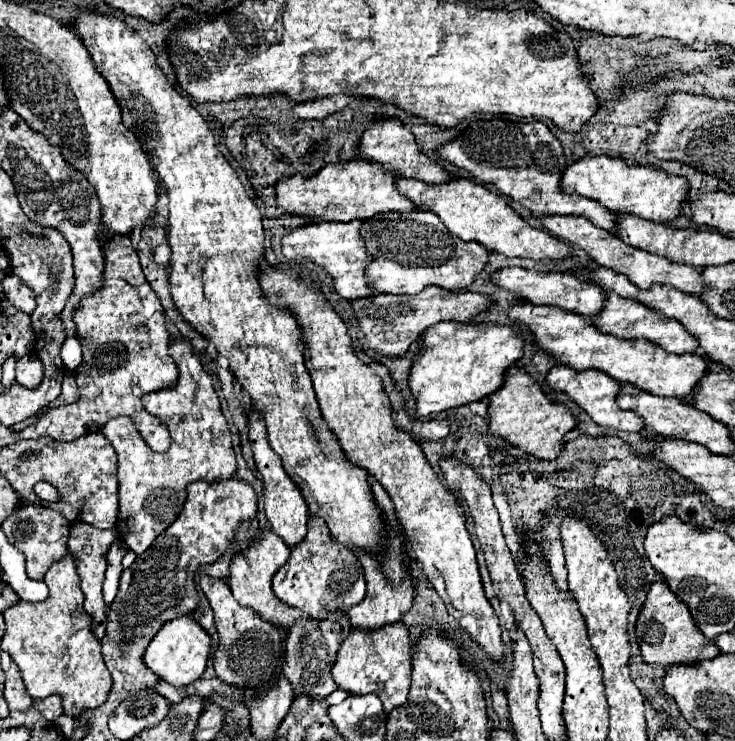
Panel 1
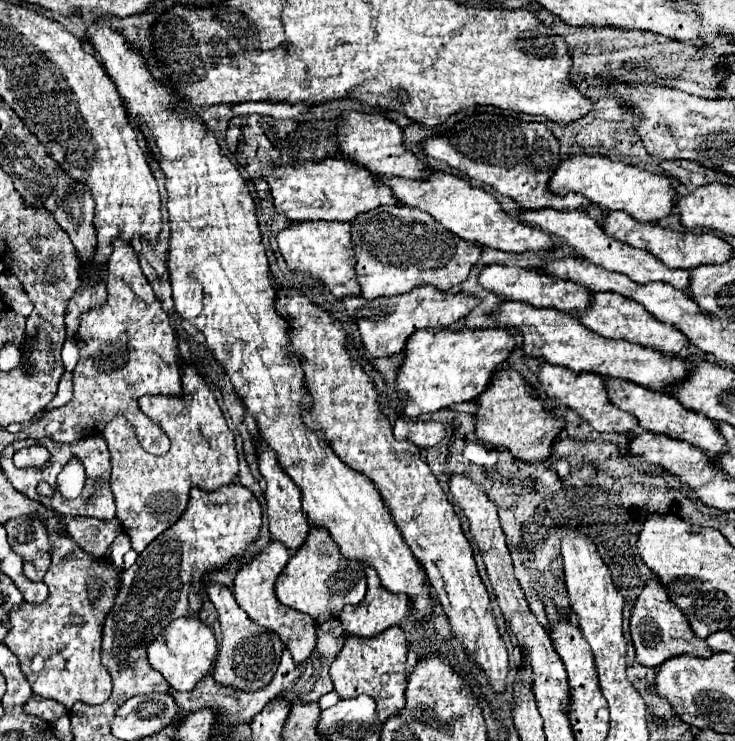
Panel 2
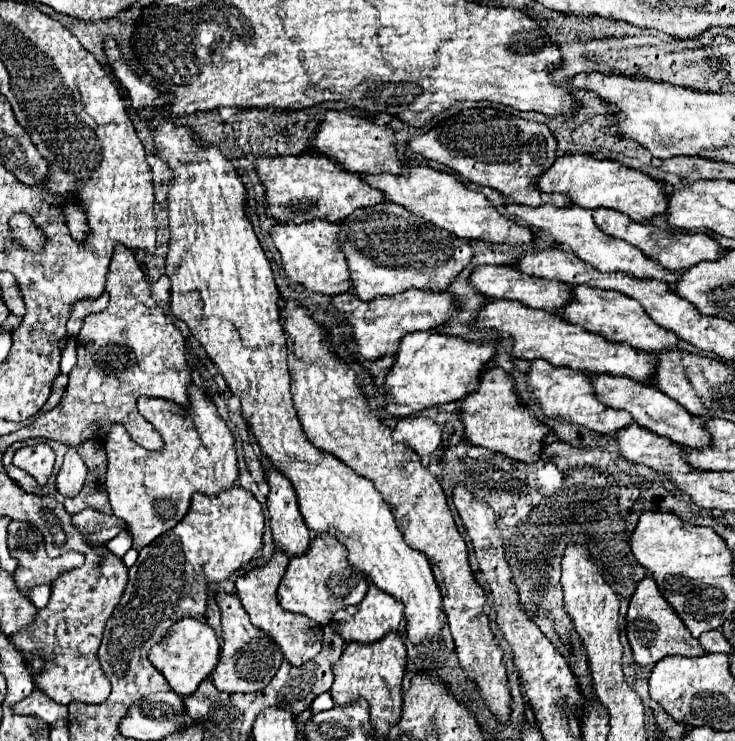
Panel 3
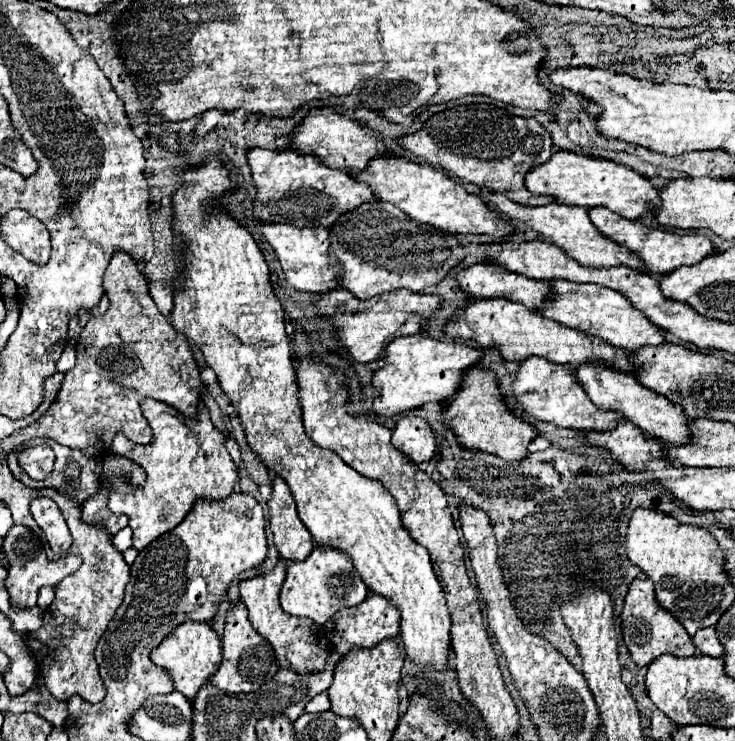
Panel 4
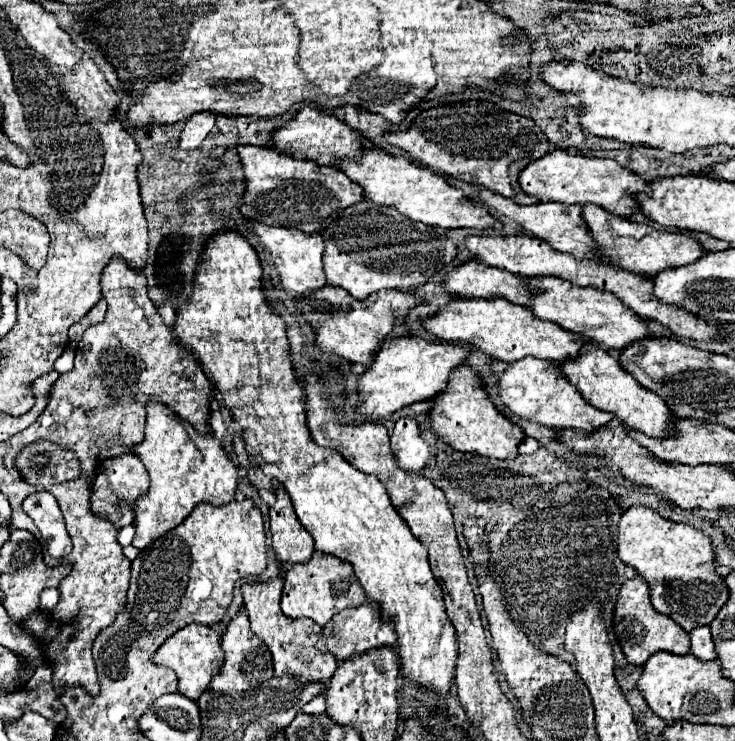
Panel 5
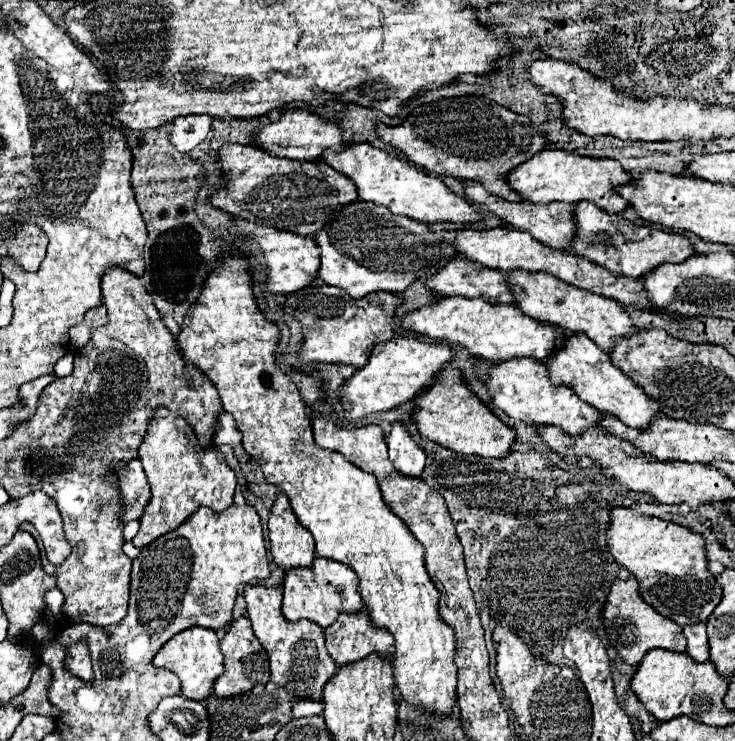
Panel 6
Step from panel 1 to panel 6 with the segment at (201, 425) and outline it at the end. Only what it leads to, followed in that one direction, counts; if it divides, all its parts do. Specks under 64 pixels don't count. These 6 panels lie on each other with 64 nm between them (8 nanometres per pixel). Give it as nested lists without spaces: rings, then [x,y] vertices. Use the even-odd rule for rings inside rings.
[[[168,410],[156,412],[140,446],[140,462],[148,476],[152,498],[140,518],[140,532],[132,540],[136,548],[144,548],[158,536],[176,530],[202,506],[220,514],[234,504],[236,476],[230,466],[218,460],[214,448],[200,448],[186,420]]]

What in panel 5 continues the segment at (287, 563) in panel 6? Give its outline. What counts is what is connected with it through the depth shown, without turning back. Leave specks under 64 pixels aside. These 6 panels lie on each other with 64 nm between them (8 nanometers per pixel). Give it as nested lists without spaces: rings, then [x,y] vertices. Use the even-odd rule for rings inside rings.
[[[282,486],[276,488],[276,504],[270,508],[270,532],[272,548],[282,568],[304,564],[312,558],[314,540],[294,514],[290,496]]]

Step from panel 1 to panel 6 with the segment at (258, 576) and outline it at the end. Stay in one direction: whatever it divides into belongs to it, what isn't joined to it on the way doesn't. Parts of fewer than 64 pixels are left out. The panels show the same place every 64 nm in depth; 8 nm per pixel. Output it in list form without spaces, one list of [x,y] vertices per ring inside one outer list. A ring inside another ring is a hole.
[[[246,586],[244,598],[248,604],[248,618],[254,634],[264,646],[270,660],[270,680],[300,700],[322,700],[324,684],[336,674],[336,664],[324,646],[324,630],[310,620],[288,622],[282,616],[282,588]]]

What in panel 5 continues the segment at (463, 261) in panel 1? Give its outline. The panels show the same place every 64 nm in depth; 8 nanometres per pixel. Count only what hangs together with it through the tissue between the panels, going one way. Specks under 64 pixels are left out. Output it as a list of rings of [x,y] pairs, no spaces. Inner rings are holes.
[[[362,200],[344,210],[324,232],[324,272],[332,286],[348,290],[356,300],[364,300],[382,288],[414,292],[428,282],[434,272],[452,262],[456,244],[444,236],[442,228],[408,220],[390,206],[376,206]]]

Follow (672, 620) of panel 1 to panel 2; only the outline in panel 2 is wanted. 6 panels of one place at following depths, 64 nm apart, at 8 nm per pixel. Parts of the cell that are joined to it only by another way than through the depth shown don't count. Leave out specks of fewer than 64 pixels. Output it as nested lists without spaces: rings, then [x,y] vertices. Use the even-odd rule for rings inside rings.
[[[650,578],[644,586],[644,590],[640,592],[632,616],[630,616],[630,636],[632,636],[632,644],[636,648],[636,660],[642,666],[658,666],[664,660],[672,658],[672,656],[680,656],[680,654],[692,654],[698,658],[708,658],[712,656],[712,650],[708,650],[708,646],[704,644],[704,640],[696,638],[690,630],[690,624],[686,620],[686,616],[670,602],[668,594],[664,592],[664,588],[660,586],[660,582],[656,578]]]

